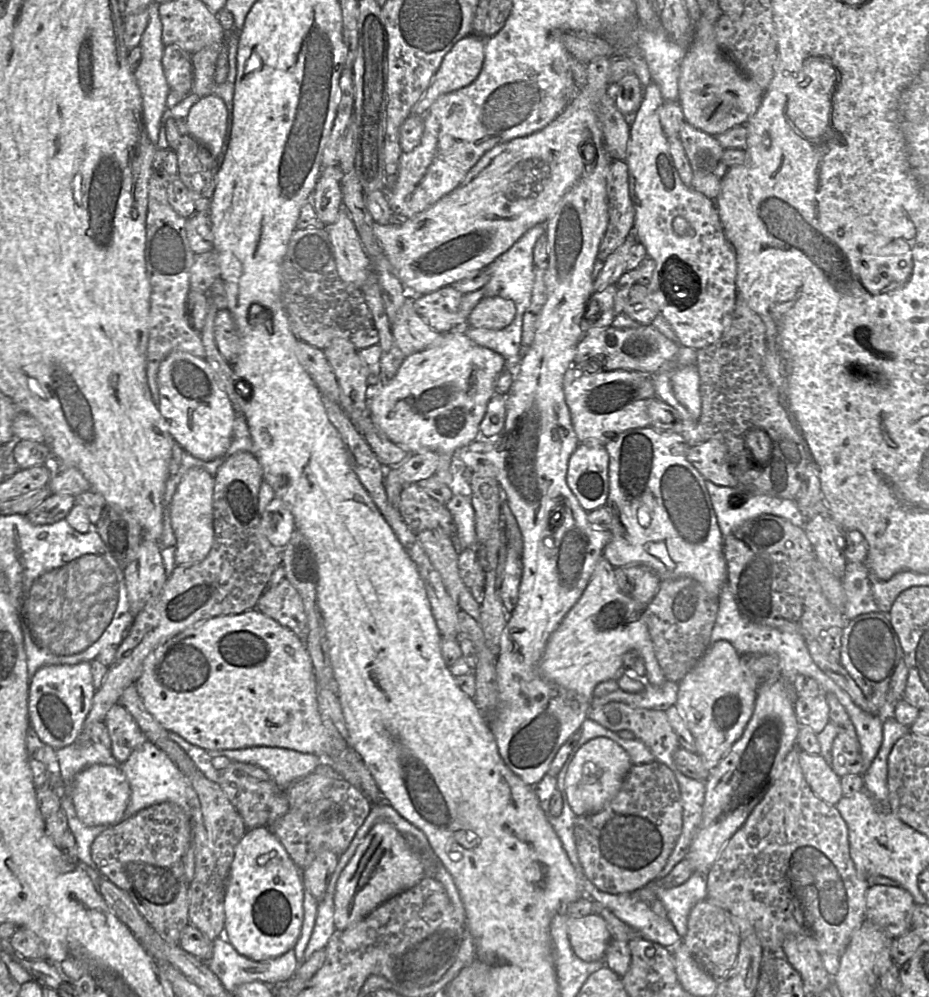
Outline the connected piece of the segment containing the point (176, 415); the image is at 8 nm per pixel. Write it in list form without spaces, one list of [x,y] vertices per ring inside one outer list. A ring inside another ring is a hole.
[[[175,351],[162,361],[157,375],[159,389],[159,411],[168,424],[170,434],[192,456],[211,461],[224,455],[232,441],[235,410],[226,392],[219,386],[219,377],[205,358],[196,357],[188,352]]]

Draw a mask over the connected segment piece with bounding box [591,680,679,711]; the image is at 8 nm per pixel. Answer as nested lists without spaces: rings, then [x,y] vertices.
[[[666,680],[661,686],[646,682],[646,687],[641,692],[630,693],[619,688],[601,697],[593,696],[591,707],[609,701],[620,701],[632,707],[666,711],[669,707],[676,705],[678,689],[679,683],[671,680]]]

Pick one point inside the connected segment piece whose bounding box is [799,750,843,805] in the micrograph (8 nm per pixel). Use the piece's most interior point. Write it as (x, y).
(826, 784)

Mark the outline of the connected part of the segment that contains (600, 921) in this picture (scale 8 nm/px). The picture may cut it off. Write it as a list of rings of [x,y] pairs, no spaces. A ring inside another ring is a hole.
[[[600,915],[568,916],[567,932],[571,948],[581,960],[594,962],[605,959],[612,939],[606,921]]]

